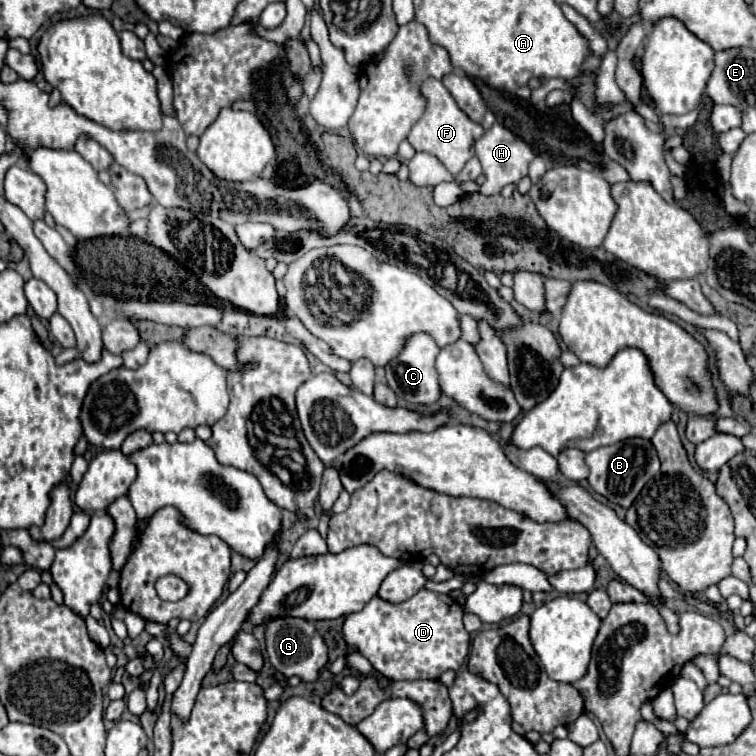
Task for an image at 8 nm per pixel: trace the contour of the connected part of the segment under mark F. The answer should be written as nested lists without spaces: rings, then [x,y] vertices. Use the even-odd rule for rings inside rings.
[[[433,77],[425,79],[421,85],[421,93],[427,99],[427,109],[423,117],[411,127],[407,141],[413,145],[415,151],[425,151],[437,157],[451,175],[457,175],[463,165],[473,157],[473,121],[457,107],[455,99],[441,81]]]

